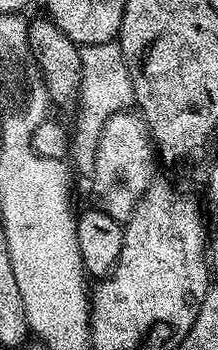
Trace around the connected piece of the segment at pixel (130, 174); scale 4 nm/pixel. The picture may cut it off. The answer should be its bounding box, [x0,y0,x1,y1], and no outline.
[94,111,156,223]

